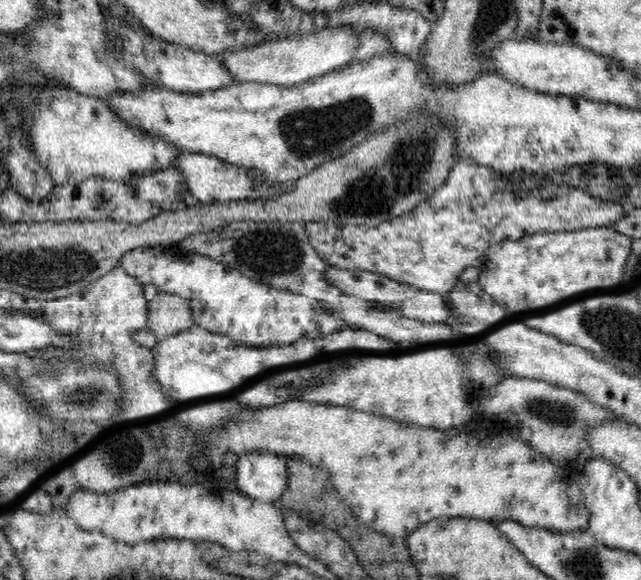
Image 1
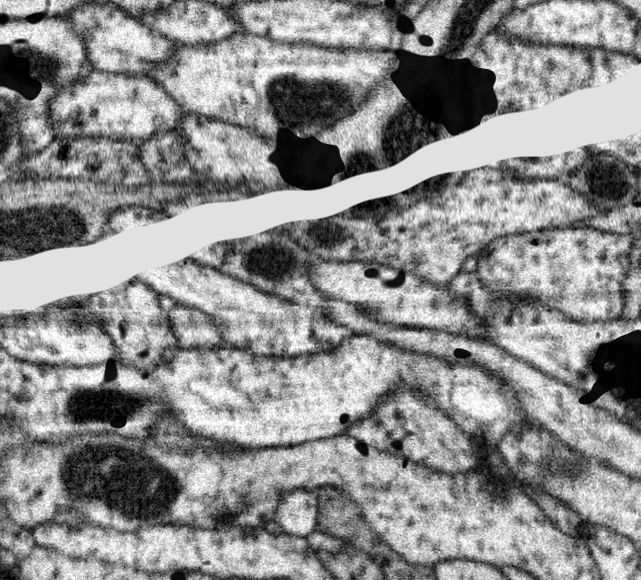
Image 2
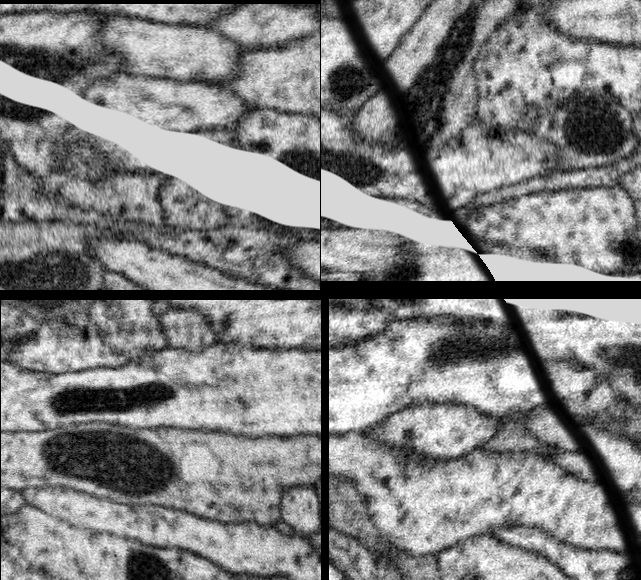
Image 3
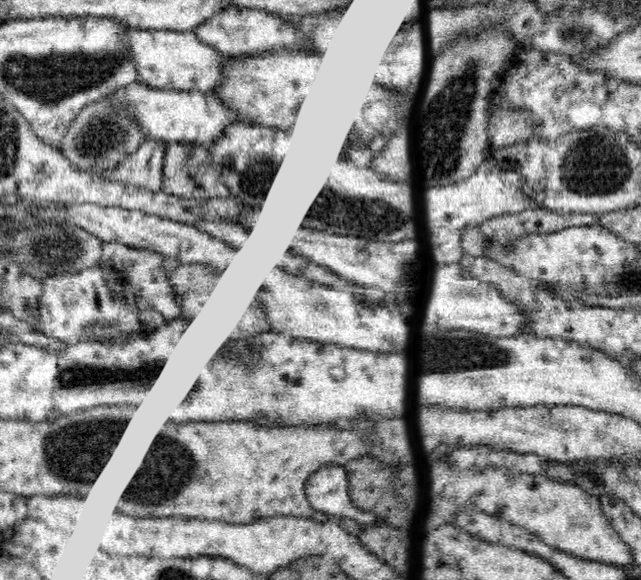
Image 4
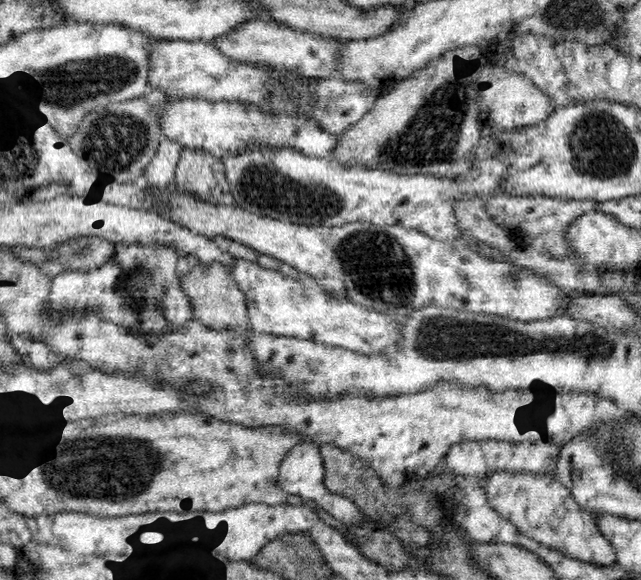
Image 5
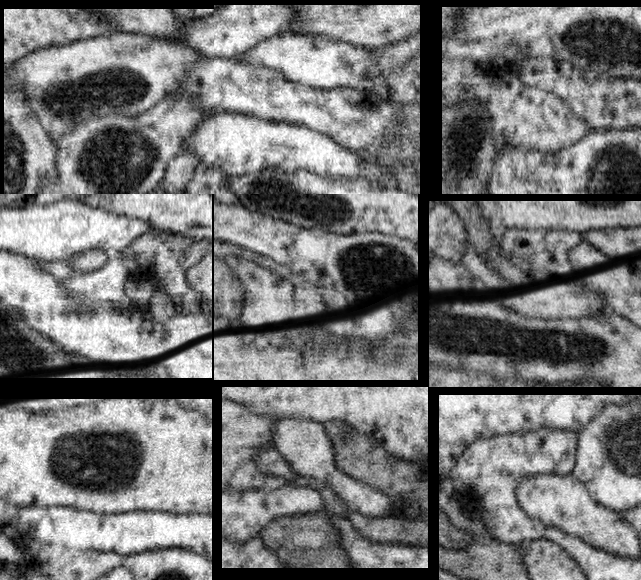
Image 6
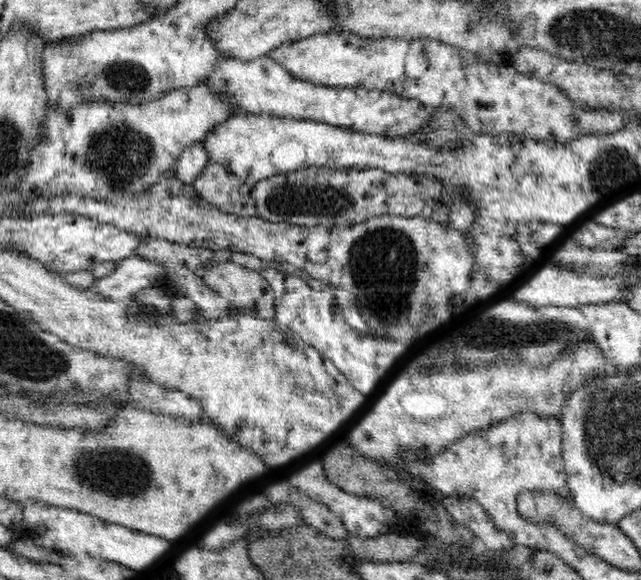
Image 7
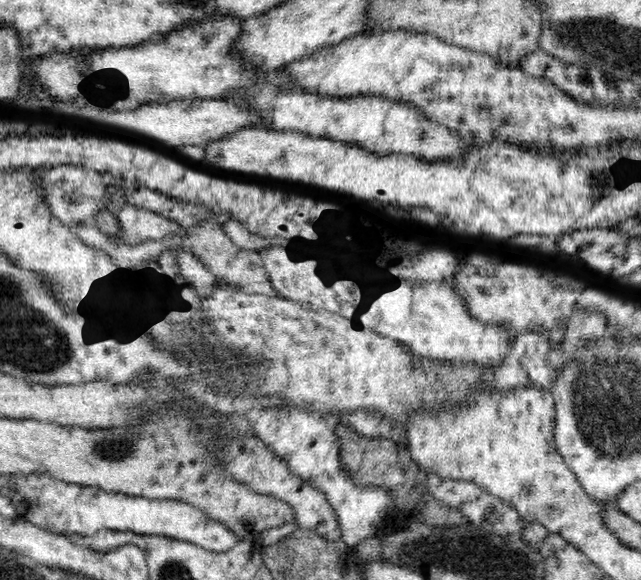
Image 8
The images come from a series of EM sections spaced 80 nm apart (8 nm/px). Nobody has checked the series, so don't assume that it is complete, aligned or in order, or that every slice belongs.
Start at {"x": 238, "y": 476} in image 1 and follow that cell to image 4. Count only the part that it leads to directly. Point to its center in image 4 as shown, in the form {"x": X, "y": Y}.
{"x": 328, "y": 487}

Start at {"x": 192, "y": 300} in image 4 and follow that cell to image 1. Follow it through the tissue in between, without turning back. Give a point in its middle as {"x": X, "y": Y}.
{"x": 168, "y": 314}

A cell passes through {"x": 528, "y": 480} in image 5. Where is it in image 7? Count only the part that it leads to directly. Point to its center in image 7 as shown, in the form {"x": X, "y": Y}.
{"x": 607, "y": 541}

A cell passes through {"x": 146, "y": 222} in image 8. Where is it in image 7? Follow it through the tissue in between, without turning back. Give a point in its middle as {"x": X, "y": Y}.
{"x": 134, "y": 274}

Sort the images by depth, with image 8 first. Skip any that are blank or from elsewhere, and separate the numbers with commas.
8, 7, 6, 5, 4, 3, 2, 1

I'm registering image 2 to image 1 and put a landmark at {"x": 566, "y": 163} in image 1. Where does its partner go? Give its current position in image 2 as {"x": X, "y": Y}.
{"x": 569, "y": 166}

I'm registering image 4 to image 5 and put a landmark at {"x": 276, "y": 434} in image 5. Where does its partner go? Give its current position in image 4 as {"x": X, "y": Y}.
{"x": 299, "y": 444}

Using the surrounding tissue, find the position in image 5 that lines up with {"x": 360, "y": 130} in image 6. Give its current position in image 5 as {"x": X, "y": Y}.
{"x": 356, "y": 118}

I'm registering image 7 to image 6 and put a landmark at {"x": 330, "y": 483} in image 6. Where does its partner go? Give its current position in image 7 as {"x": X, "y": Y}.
{"x": 317, "y": 500}

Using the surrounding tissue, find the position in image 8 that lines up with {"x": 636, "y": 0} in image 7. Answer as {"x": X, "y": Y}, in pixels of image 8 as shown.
{"x": 629, "y": 4}

